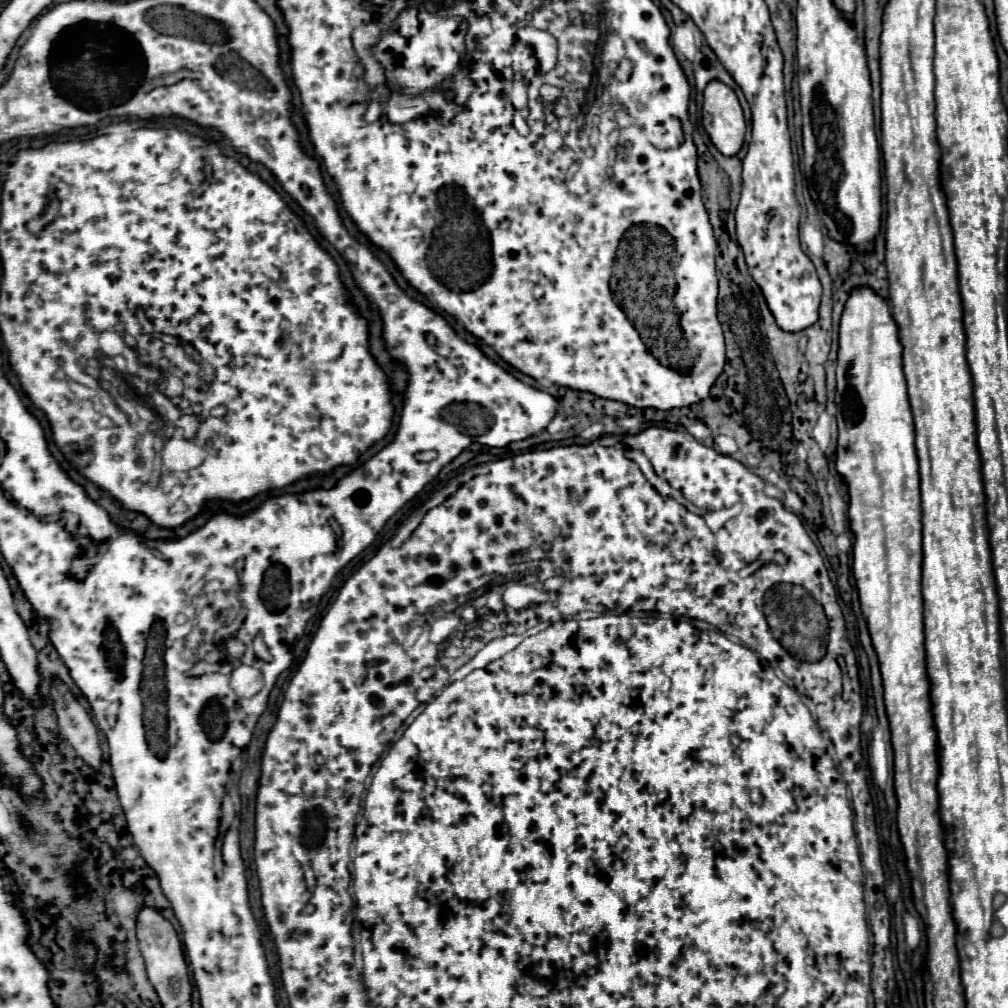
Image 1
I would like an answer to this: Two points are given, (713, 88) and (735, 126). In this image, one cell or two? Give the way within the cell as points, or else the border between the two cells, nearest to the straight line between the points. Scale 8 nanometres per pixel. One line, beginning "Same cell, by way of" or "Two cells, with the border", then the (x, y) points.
Same cell, by way of (726, 107)

